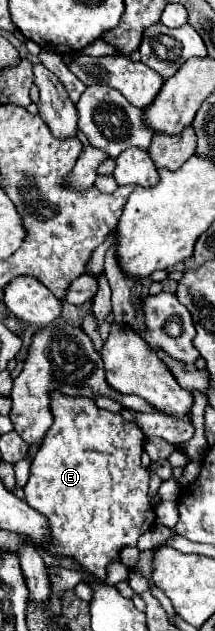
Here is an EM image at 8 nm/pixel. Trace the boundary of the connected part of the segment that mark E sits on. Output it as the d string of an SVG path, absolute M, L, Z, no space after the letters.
M53 390L51 394L51 414L53 414L53 426L49 428L49 434L45 436L45 442L41 444L37 456L33 458L33 464L31 464L31 476L29 476L29 482L25 486L25 502L35 508L37 512L45 514L49 518L49 528L51 528L51 536L53 536L53 550L51 554L53 556L67 556L67 558L73 558L77 564L81 564L85 570L89 570L93 576L97 578L105 578L107 574L107 564L113 562L113 560L119 560L119 548L123 546L135 546L137 544L137 538L147 532L153 524L155 524L155 512L153 512L153 506L149 502L149 470L141 464L141 452L143 452L143 442L145 442L145 434L141 432L141 428L131 422L131 420L125 420L121 414L115 414L115 412L109 412L109 410L103 410L95 404L95 398L85 398L85 396L67 396L59 390Z

